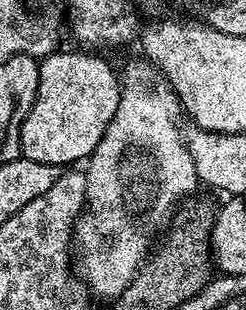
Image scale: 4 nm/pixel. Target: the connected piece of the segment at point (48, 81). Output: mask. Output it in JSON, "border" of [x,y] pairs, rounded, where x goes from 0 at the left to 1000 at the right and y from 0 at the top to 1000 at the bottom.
{"border":[[[256,155],[228,171],[195,174],[159,200],[150,310],[134,323],[134,348],[118,361],[118,374],[102,374],[102,387],[85,400],[77,490],[89,506],[150,516],[171,529],[272,542],[366,510],[374,490],[394,477],[394,465],[411,465],[427,419],[443,413],[443,394],[459,387],[459,368],[476,361],[492,252],[476,226],[467,232],[427,190],[386,177],[398,171],[321,161]]]}

